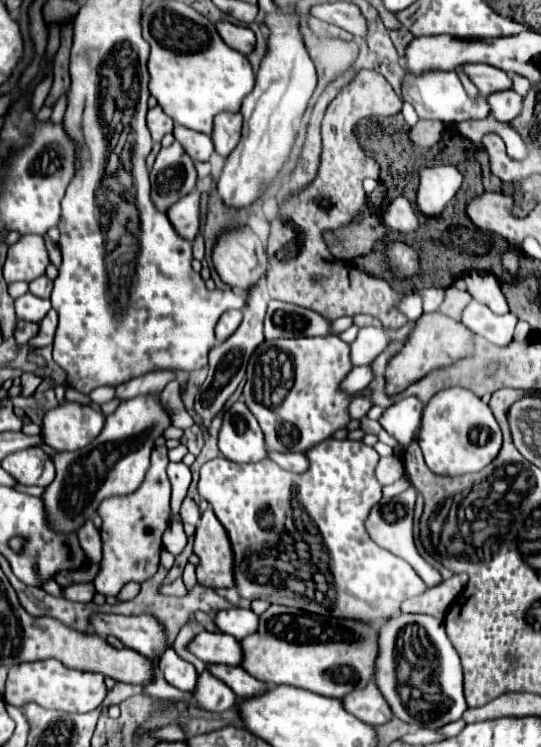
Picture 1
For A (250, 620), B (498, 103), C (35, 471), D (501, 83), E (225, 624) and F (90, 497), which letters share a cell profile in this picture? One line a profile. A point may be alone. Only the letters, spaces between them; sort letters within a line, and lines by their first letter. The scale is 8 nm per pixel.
A E
B
C
D
F

